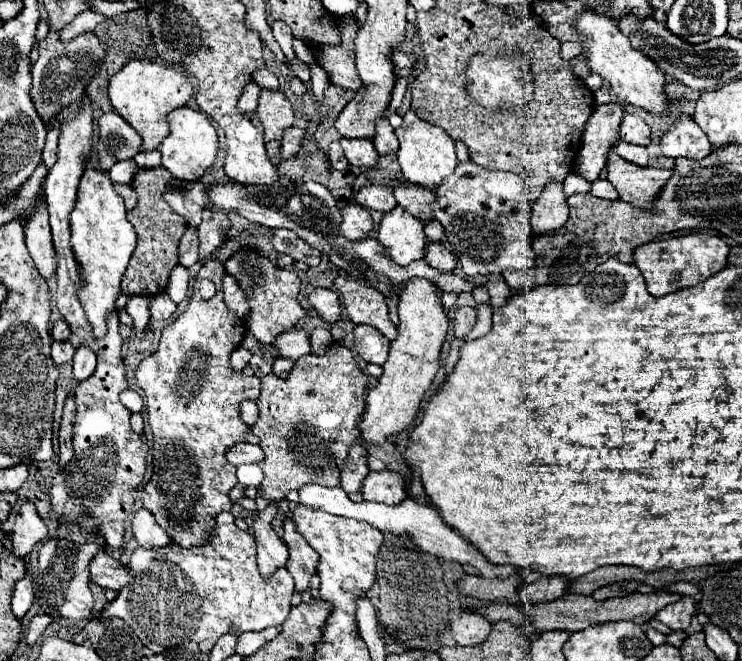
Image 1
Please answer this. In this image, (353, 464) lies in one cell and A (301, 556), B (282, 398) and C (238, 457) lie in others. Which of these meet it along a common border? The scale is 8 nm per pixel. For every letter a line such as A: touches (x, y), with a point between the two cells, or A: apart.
A: apart
B: touches (346, 461)
C: apart

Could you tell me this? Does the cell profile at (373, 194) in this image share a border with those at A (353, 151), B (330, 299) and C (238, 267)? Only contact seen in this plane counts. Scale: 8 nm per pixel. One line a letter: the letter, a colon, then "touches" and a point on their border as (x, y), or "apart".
A: apart
B: apart
C: apart

